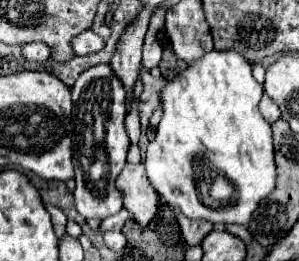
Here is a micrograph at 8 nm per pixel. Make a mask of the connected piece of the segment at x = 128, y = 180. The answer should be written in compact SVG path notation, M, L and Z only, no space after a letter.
M126 163L116 179L116 187L122 193L124 207L130 211L130 215L140 225L148 225L158 211L158 195L156 191L152 191L152 185L148 183L144 165Z

